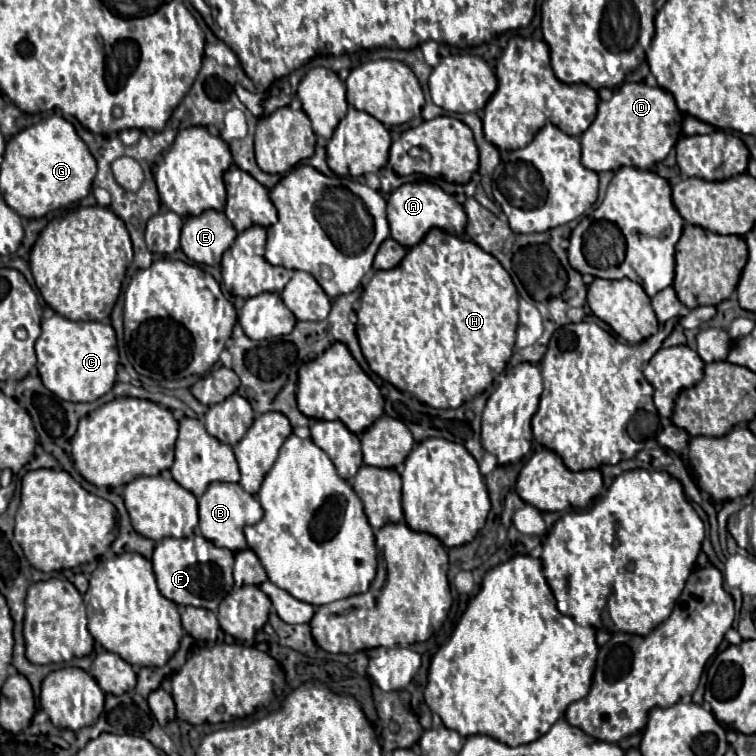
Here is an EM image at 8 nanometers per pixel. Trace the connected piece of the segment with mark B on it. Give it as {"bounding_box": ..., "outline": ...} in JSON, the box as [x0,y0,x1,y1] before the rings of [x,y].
{"bounding_box":[197,483,263,553],"outline":[[[211,483],[203,497],[197,499],[197,526],[201,535],[215,547],[225,547],[233,553],[247,549],[247,539],[243,529],[247,525],[259,523],[263,517],[263,507],[257,497],[249,495],[239,483]]]}

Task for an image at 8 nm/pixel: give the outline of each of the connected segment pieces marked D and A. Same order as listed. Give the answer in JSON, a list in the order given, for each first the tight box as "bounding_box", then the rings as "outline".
[{"bounding_box":[581,83,683,173],"outline":[[[623,83],[613,91],[613,99],[599,103],[595,121],[581,135],[581,163],[595,173],[621,167],[649,169],[669,155],[681,135],[681,125],[683,113],[677,109],[673,95],[645,83]]]},{"bounding_box":[387,181,467,247],"outline":[[[421,181],[421,183],[405,183],[389,195],[389,199],[387,199],[387,221],[391,227],[391,237],[397,239],[397,243],[401,243],[403,247],[413,247],[433,227],[439,227],[451,235],[461,237],[465,231],[465,225],[467,225],[467,215],[453,195],[445,193],[435,183]]]}]

